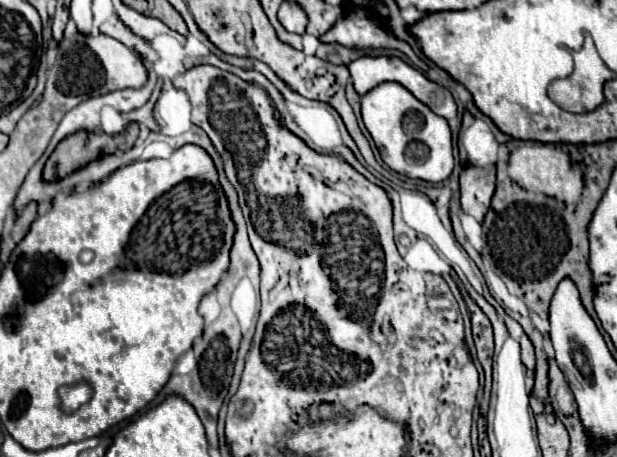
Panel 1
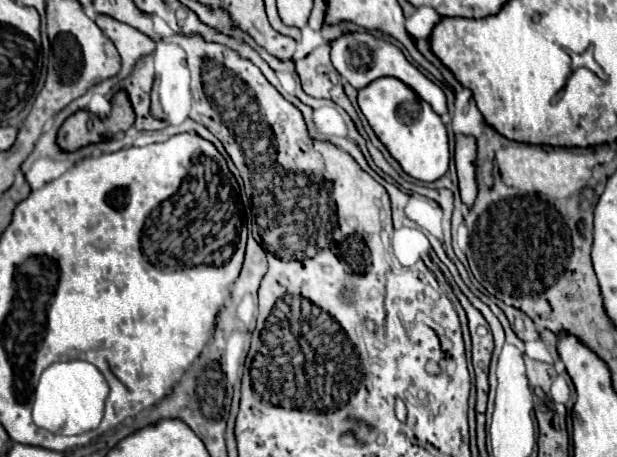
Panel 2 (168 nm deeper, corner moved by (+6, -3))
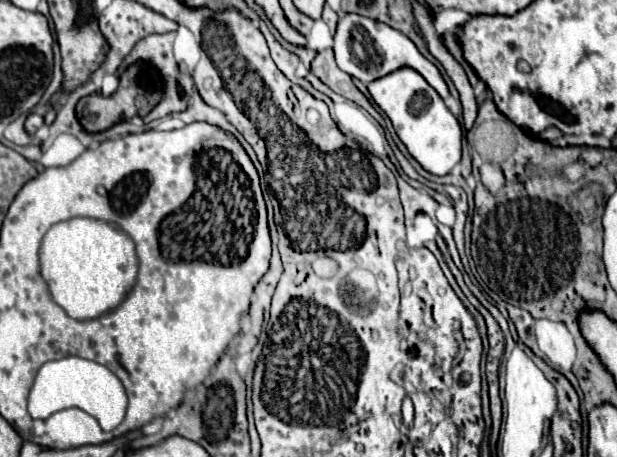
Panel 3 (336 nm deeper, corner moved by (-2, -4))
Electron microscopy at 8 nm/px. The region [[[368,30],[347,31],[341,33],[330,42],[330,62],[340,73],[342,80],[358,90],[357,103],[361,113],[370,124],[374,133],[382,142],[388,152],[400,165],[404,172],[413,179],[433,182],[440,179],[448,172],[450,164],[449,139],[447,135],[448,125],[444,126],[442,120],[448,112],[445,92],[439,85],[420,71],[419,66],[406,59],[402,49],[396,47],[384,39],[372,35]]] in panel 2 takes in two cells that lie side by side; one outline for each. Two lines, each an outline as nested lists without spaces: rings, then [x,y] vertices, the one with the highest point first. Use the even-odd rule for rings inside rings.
[[[361,29],[359,31],[347,31],[330,42],[330,62],[332,62],[337,73],[340,73],[342,80],[359,90],[372,83],[372,81],[379,79],[379,77],[396,77],[396,79],[400,79],[412,88],[424,101],[427,101],[438,115],[444,117],[445,113],[448,112],[448,108],[446,105],[447,98],[442,88],[428,79],[420,71],[419,66],[410,63],[402,49],[372,34],[368,30]]]
[[[379,77],[358,90],[357,103],[374,133],[404,172],[413,179],[433,182],[448,172],[450,164],[448,125],[432,106],[396,77]]]

